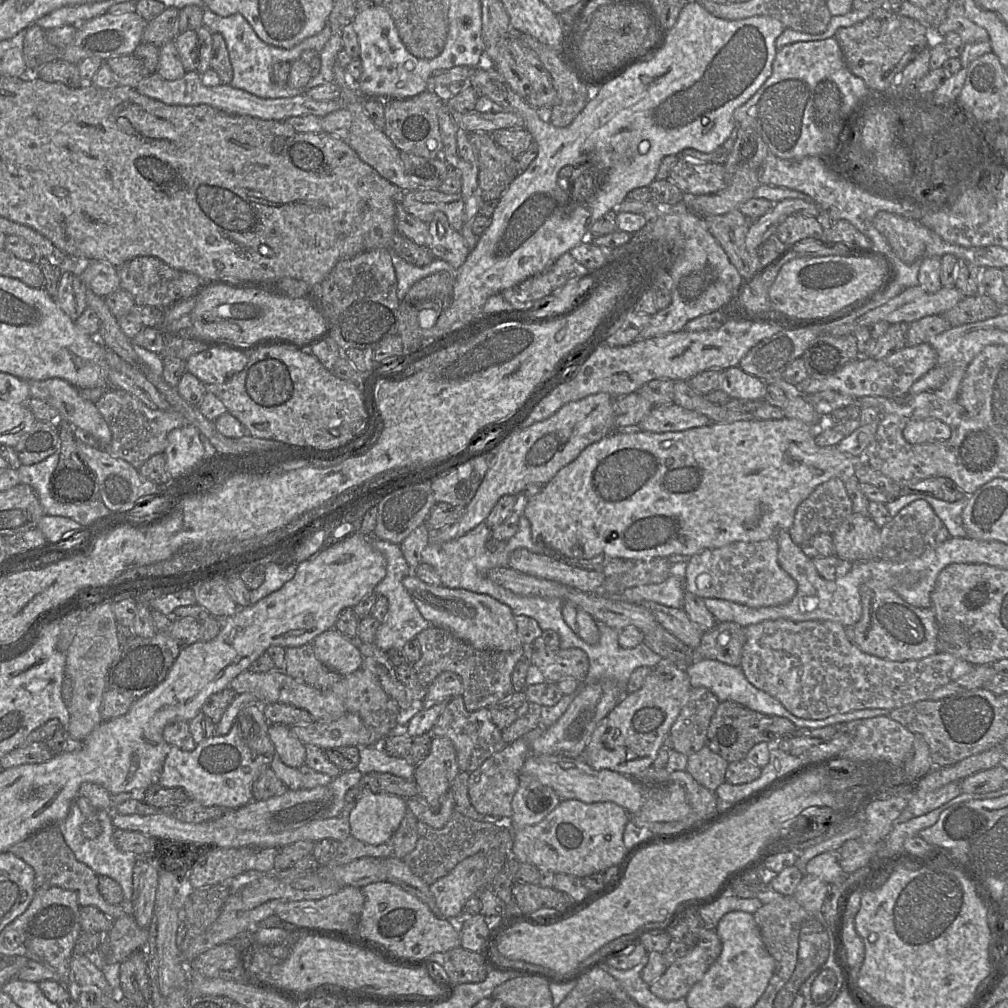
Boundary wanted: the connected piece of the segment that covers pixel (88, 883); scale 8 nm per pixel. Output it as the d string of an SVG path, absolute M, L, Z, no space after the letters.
M52 824L35 832L25 840L11 846L8 852L22 859L33 868L36 890L59 887L73 891L76 893L81 907L94 906L112 920L116 920L125 914L124 906L109 904L102 897L98 890L98 876L75 858L74 853L65 843L58 825Z

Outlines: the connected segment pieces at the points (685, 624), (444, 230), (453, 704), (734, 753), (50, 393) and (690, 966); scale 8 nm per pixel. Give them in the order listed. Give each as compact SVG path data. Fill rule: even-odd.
M645 601L641 605L649 610L666 630L692 650L700 645L705 631L691 621L683 608L672 608L653 601Z
M436 212L428 224L431 244L429 249L435 258L448 262L456 271L466 261L470 251L461 232L450 227L443 212Z
M462 695L449 701L434 724L431 733L433 736L446 737L453 742L460 771L468 773L475 771L488 758L507 746L502 738L502 731L491 720L489 709L468 711L464 706Z
M724 701L719 702L714 715L711 718L705 745L730 763L746 758L750 749L757 743L775 743L775 741L784 733L795 729L796 726L787 718L766 715L753 711L736 702Z
M52 378L28 381L31 398L38 398L59 411L59 419L74 428L94 435L100 443L111 444L111 430L96 404L84 399L80 391L66 380Z
M715 929L702 930L688 953L668 966L664 974L649 986L651 992L663 1001L686 997L719 957L721 950L722 943Z

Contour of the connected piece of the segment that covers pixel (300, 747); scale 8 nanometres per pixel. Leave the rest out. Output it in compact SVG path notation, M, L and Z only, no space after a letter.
M270 724L268 735L282 762L298 769L305 763L305 745L291 732L290 726Z

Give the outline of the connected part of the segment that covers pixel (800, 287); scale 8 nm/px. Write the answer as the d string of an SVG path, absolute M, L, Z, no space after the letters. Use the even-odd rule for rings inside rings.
M829 255L795 258L785 263L769 288L772 309L789 320L824 318L864 297L883 281L883 262L870 257Z

